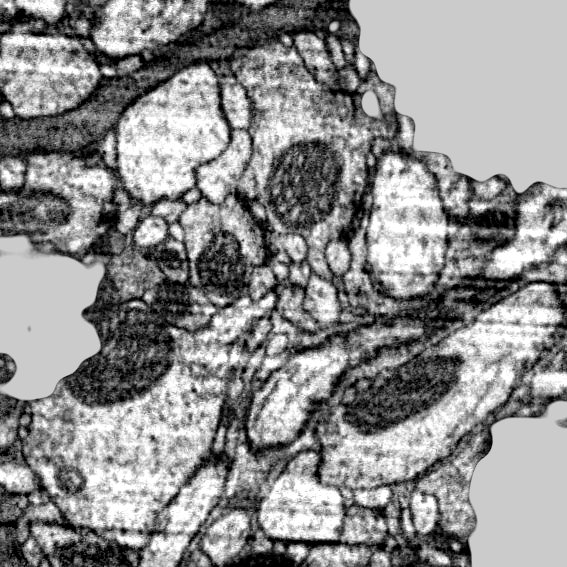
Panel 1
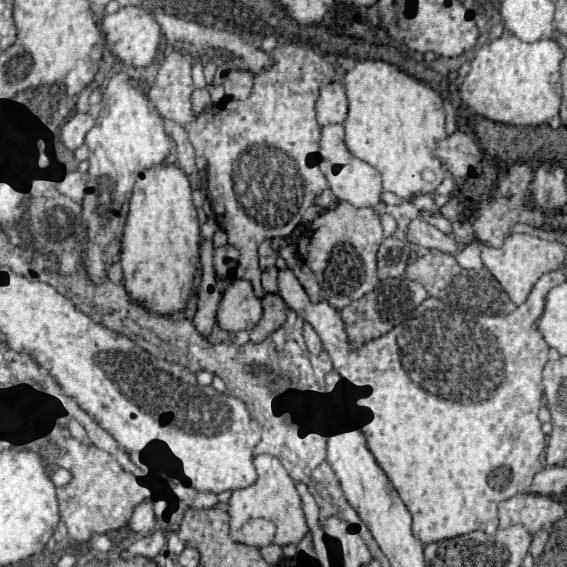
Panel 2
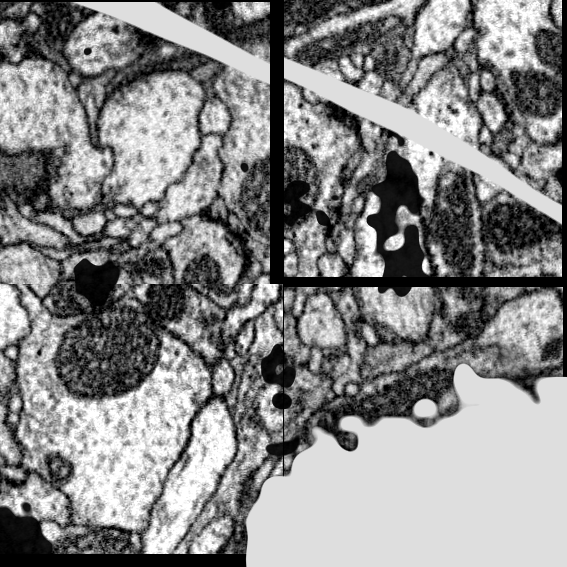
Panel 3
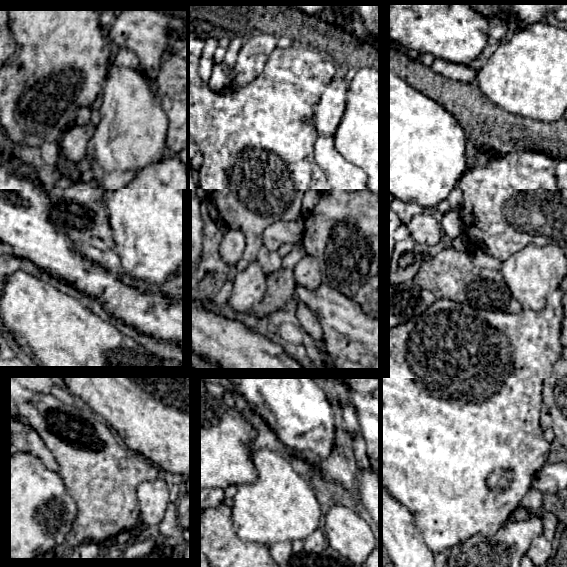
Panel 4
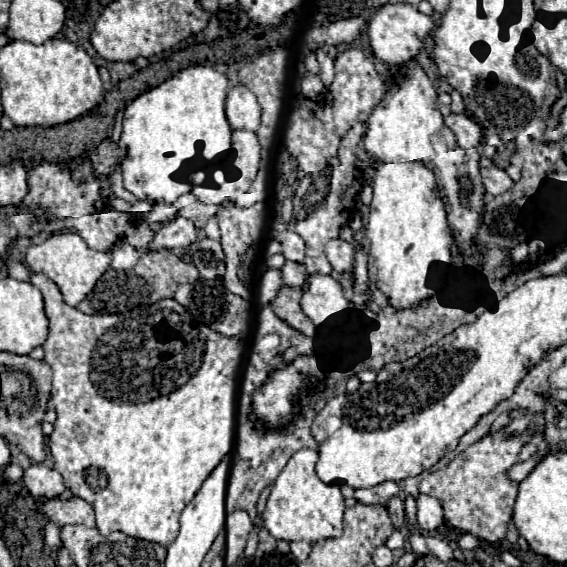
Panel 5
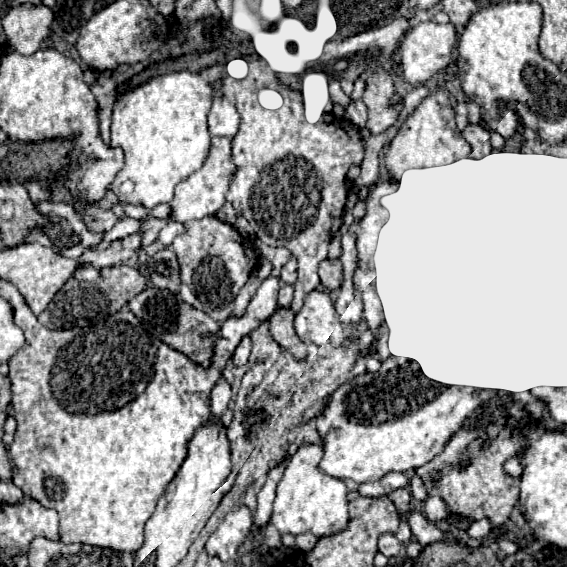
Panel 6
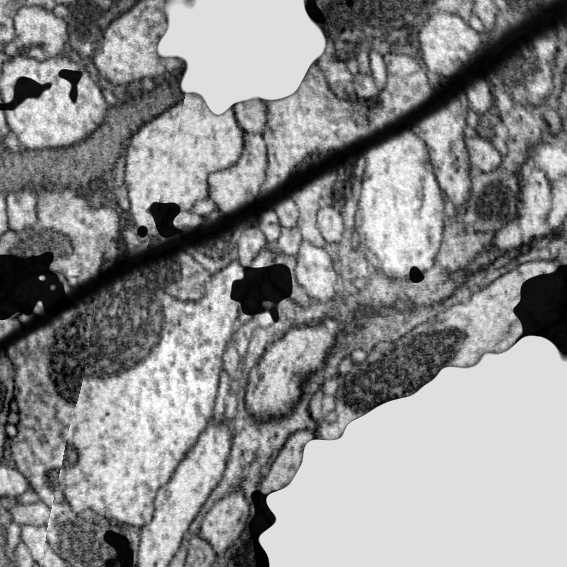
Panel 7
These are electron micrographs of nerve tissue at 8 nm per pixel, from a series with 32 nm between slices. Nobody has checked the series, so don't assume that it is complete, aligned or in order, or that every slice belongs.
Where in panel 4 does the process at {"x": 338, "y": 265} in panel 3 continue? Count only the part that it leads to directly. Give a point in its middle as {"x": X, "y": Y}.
{"x": 232, "y": 247}

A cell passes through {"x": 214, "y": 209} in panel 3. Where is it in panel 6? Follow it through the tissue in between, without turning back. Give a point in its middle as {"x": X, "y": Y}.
{"x": 227, "y": 214}

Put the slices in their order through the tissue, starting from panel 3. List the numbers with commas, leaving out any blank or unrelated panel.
3, 6, 2, 5, 7, 1, 4

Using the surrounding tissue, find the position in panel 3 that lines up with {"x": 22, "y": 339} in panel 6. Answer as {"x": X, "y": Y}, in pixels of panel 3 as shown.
{"x": 27, "y": 322}

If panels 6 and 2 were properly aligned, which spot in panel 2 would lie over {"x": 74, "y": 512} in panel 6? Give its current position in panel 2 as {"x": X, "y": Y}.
{"x": 481, "y": 500}

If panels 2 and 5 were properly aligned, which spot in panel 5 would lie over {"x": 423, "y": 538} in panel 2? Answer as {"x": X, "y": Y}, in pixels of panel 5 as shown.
{"x": 168, "y": 537}

